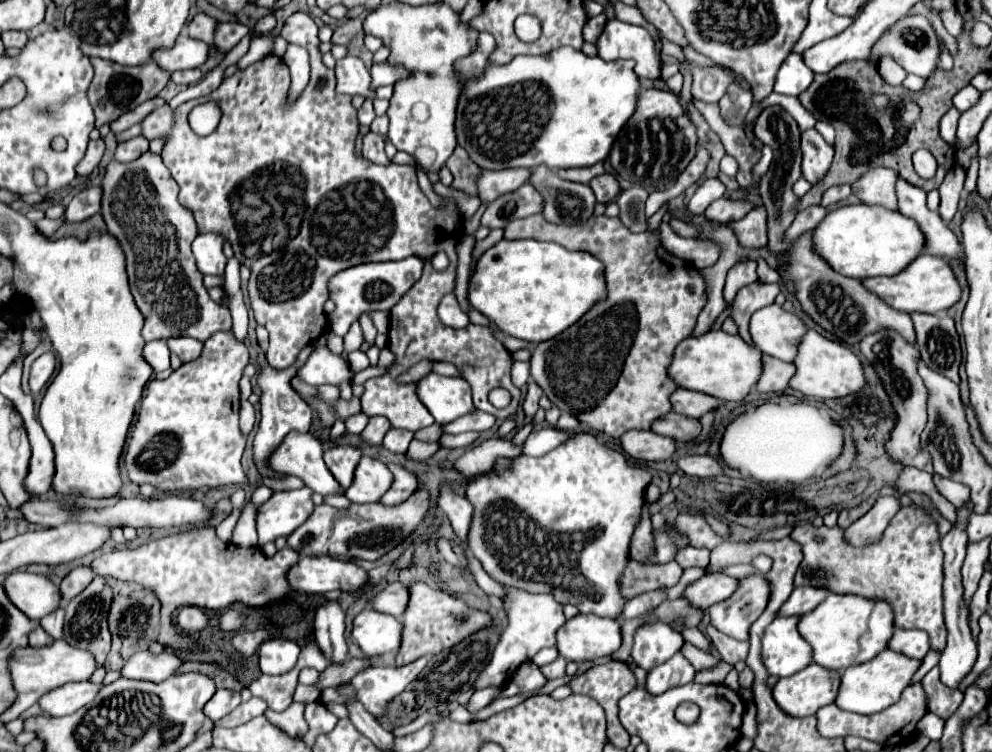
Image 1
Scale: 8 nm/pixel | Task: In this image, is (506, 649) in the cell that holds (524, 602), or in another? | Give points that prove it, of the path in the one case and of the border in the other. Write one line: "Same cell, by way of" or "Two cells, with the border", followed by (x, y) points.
Same cell, by way of (516, 625)

